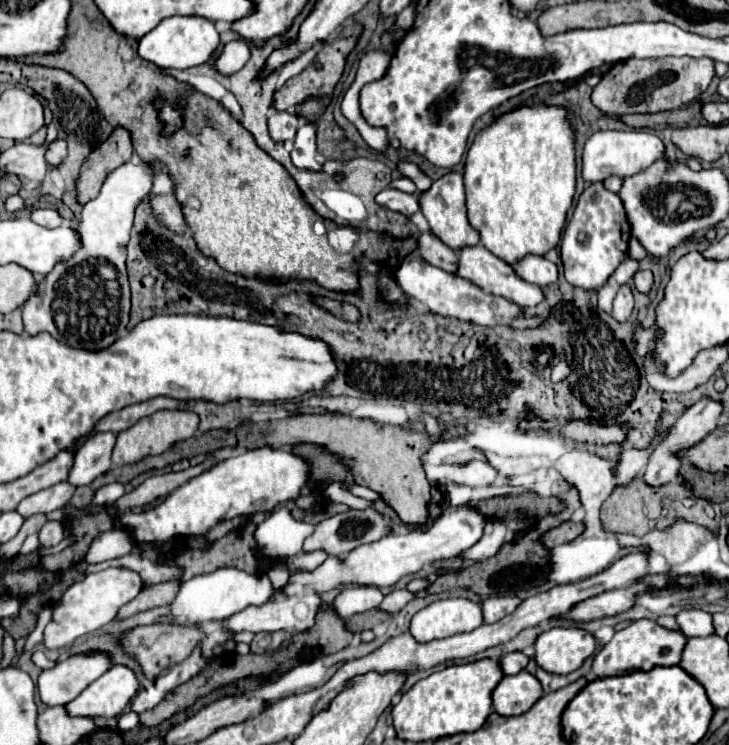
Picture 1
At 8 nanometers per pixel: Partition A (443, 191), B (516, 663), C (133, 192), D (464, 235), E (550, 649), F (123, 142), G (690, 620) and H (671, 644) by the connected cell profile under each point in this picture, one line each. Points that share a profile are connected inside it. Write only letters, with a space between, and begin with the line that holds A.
A D
B
C
E
F
G
H

